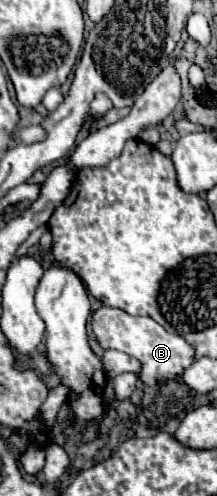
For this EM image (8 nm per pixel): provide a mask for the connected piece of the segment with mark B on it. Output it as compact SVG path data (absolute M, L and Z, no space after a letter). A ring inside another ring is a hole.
M101 307L91 315L91 327L103 349L117 349L141 361L143 371L139 379L145 385L155 385L157 379L163 375L177 377L183 373L185 367L189 367L195 361L191 345L183 337L165 331L151 317L133 317L115 307Z

